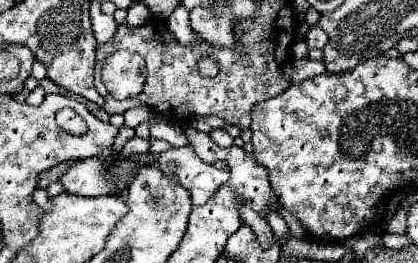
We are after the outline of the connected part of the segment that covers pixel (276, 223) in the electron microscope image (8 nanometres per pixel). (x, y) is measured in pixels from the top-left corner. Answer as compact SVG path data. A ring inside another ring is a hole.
M268 209L268 213L266 213L266 221L270 223L272 231L278 235L278 243L284 243L286 235L288 235L288 227L286 227L284 219L278 215L278 211L274 211L274 209Z

